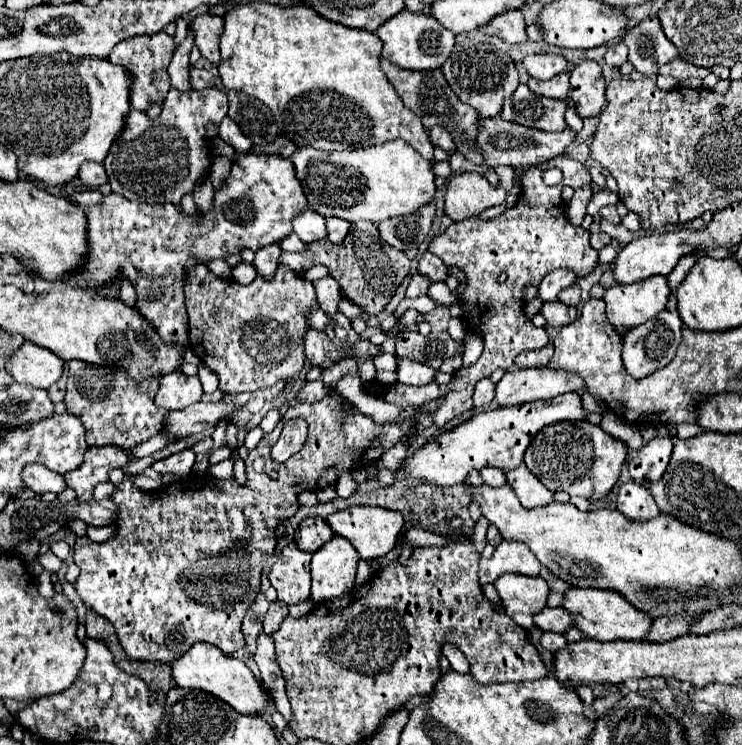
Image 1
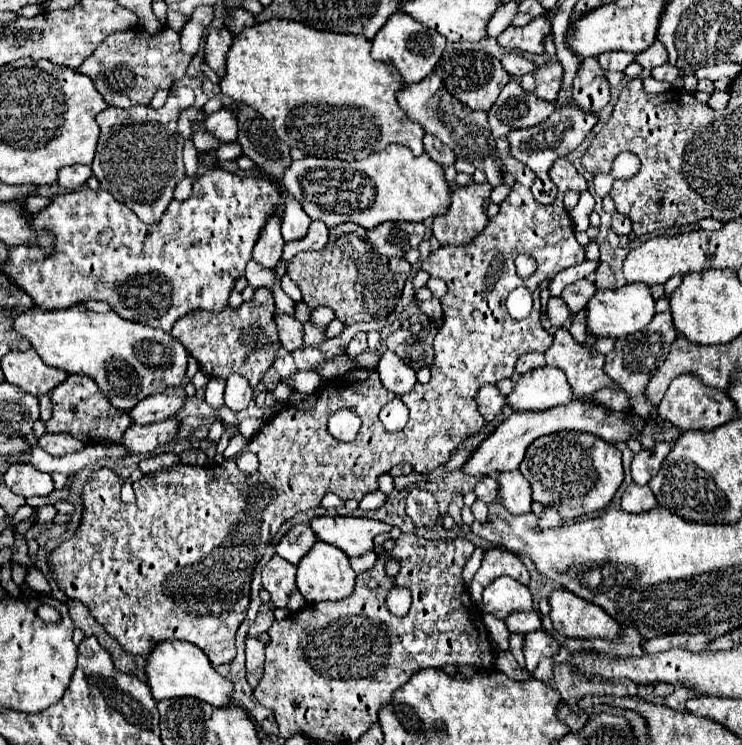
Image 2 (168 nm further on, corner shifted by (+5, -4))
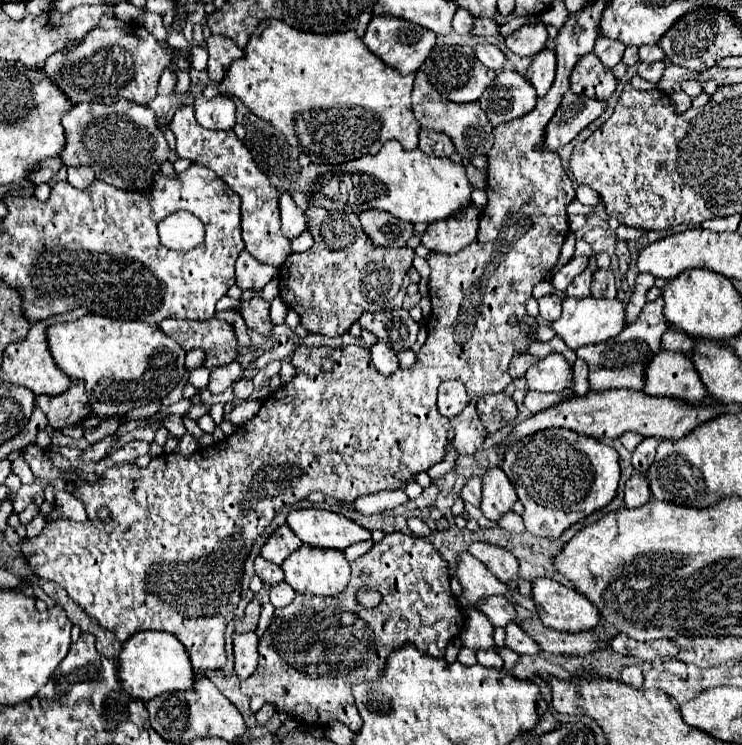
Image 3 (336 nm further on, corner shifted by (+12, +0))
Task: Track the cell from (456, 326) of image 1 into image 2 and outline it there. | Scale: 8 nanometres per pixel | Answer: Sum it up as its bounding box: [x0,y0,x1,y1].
[377,351,417,395]

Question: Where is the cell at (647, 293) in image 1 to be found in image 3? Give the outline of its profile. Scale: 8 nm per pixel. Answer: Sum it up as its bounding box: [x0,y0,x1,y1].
[552,297,626,349]

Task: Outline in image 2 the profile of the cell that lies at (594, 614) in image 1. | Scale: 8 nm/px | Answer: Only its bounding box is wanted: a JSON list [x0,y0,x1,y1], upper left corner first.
[549,587,621,639]

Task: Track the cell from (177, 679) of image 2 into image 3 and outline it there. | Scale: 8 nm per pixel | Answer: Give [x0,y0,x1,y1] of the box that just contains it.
[118,631,194,701]

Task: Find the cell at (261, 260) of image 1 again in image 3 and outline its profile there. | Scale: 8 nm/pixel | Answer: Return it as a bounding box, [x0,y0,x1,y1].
[170,105,290,267]

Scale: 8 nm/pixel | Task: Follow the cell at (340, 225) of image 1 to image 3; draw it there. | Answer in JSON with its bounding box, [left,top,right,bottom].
[290,229,314,253]

